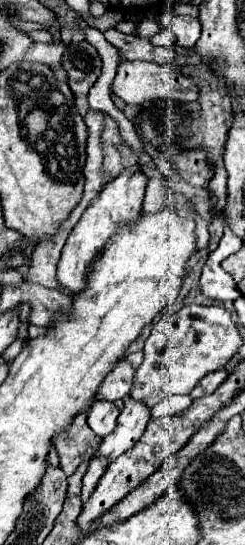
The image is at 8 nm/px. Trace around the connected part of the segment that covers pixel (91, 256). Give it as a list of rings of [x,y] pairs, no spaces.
[[[136,163],[136,165],[132,165],[132,169],[126,169],[124,173],[120,173],[120,177],[114,177],[112,181],[108,181],[102,187],[102,191],[98,193],[98,197],[92,201],[92,205],[88,205],[88,209],[82,213],[80,221],[72,229],[72,233],[62,249],[62,257],[58,263],[58,281],[64,289],[68,289],[70,293],[84,289],[84,275],[88,273],[90,265],[100,255],[104,243],[114,235],[118,221],[126,223],[126,221],[138,219],[138,215],[142,211],[146,183],[148,183],[148,177],[142,173],[140,163]]]

